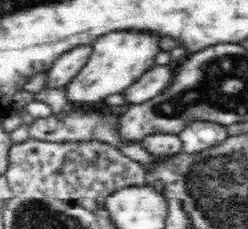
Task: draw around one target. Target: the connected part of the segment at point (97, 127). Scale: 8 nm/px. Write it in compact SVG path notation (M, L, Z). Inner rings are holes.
M61 112L60 114L53 114L49 117L38 118L29 125L30 138L37 141L44 141L45 143L66 143L66 142L88 142L91 140L99 140L106 144L120 149L124 155L130 156L132 160L139 162L143 165L152 164L155 159L147 155L143 151L140 142L136 143L123 143L118 134L114 132L114 126L117 125L117 117L113 115L99 114L97 112Z

